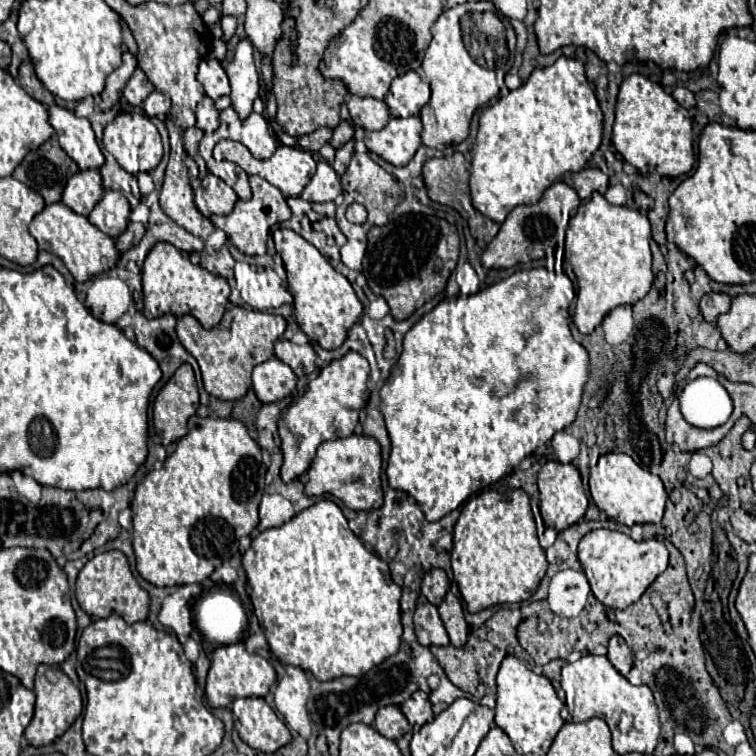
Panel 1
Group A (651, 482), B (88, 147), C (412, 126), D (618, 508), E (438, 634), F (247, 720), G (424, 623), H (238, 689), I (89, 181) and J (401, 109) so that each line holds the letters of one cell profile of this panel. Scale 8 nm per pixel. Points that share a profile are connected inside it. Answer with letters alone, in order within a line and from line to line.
A D
B
C
E G
F
H
I
J

